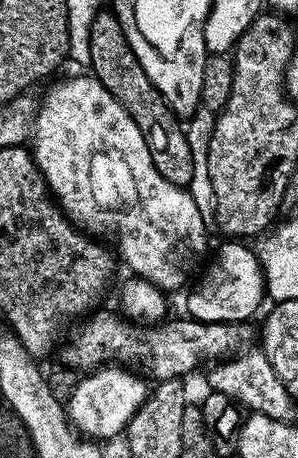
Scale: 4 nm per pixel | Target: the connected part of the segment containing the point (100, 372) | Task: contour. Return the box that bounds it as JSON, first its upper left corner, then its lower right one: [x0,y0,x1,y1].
[65,366,149,442]

